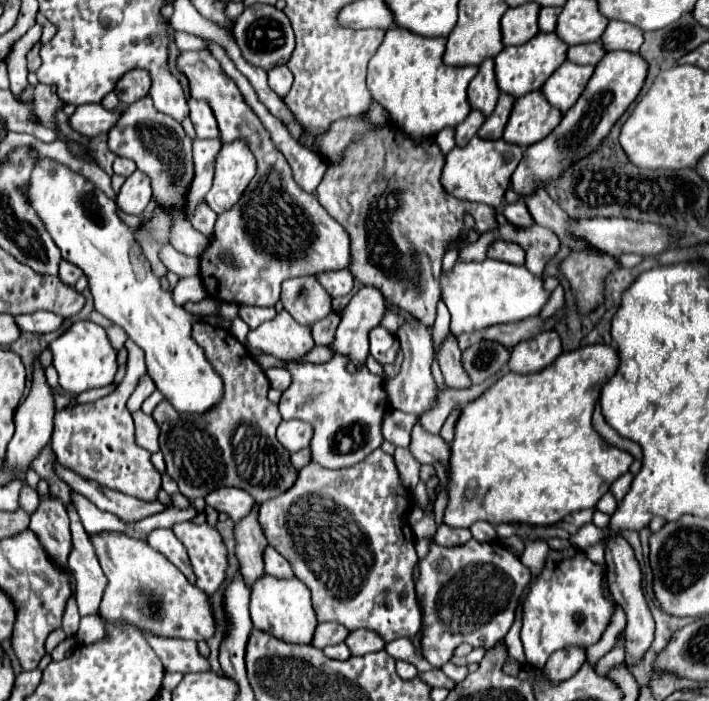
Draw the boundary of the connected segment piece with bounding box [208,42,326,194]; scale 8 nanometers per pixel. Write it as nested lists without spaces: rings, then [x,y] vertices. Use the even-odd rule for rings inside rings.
[[[208,42],[208,50],[214,54],[214,58],[220,62],[220,66],[222,66],[222,70],[236,82],[236,86],[238,86],[238,90],[242,92],[242,96],[244,96],[244,100],[246,100],[246,104],[256,112],[256,116],[260,118],[260,122],[264,124],[264,128],[270,132],[270,138],[272,138],[272,142],[276,144],[276,148],[284,154],[284,158],[288,160],[288,164],[290,164],[290,168],[292,168],[292,172],[294,172],[294,180],[296,180],[296,184],[302,188],[302,190],[306,190],[306,192],[310,192],[310,194],[314,194],[316,192],[316,188],[318,188],[318,184],[322,182],[322,178],[324,178],[324,172],[326,172],[326,160],[320,156],[320,154],[312,154],[312,150],[304,150],[304,146],[300,146],[292,136],[290,136],[290,132],[286,130],[286,126],[278,120],[278,118],[274,118],[270,112],[268,112],[268,108],[256,98],[256,92],[252,90],[252,84],[248,82],[248,78],[244,78],[244,74],[240,74],[240,70],[236,70],[236,66],[234,66],[234,62],[228,58],[228,52],[222,48],[222,46],[216,46],[216,42]]]

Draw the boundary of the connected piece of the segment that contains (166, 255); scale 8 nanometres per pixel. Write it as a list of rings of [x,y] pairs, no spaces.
[[[170,244],[164,246],[166,250],[160,252],[162,256],[162,262],[166,262],[166,268],[176,272],[180,278],[182,276],[196,276],[198,274],[198,258],[192,258],[192,256],[186,256],[182,252],[178,252],[176,248],[172,248]]]

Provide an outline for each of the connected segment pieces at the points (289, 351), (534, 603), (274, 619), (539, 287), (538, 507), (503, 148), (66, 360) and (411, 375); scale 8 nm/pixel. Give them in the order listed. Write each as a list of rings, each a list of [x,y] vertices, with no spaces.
[[[280,310],[276,318],[248,332],[246,346],[248,350],[272,354],[278,360],[298,360],[314,348],[314,338],[308,326],[300,326],[294,318],[288,318],[286,310]]]
[[[574,546],[550,550],[546,568],[534,582],[524,602],[520,636],[528,664],[540,670],[558,648],[588,648],[600,640],[616,610],[616,604],[604,596],[604,576],[606,566],[592,562],[582,550],[576,550]]]
[[[264,574],[260,580],[256,580],[250,594],[250,616],[256,630],[276,634],[276,638],[292,644],[312,644],[312,634],[318,626],[318,618],[312,610],[312,598],[308,594],[308,588],[298,578],[278,580]]]
[[[484,260],[470,264],[456,262],[448,276],[442,274],[442,298],[452,314],[450,330],[458,336],[462,332],[476,332],[494,324],[520,322],[528,316],[538,316],[550,300],[550,292],[544,288],[544,278],[532,274],[526,266]]]
[[[592,344],[592,346],[582,346],[570,352],[562,352],[548,368],[532,372],[532,374],[516,374],[516,372],[506,372],[496,384],[492,384],[484,394],[480,394],[474,402],[470,402],[466,408],[462,408],[462,414],[456,422],[456,432],[454,432],[454,442],[452,442],[452,456],[450,456],[450,466],[448,466],[448,508],[444,512],[444,522],[454,528],[468,528],[476,520],[488,520],[490,524],[508,524],[508,522],[520,522],[520,524],[536,524],[536,526],[546,526],[562,520],[566,514],[572,514],[576,510],[586,510],[594,508],[598,500],[610,490],[610,484],[620,478],[622,474],[628,472],[632,464],[632,456],[616,446],[610,446],[592,426],[592,412],[594,406],[600,398],[602,386],[616,374],[618,366],[618,354],[614,346],[608,344]]]
[[[476,136],[464,148],[454,146],[454,150],[446,154],[446,164],[442,170],[442,186],[448,194],[460,200],[480,202],[492,206],[494,210],[500,210],[504,204],[504,192],[510,186],[510,176],[516,170],[520,158],[522,158],[520,146],[508,144],[504,140],[488,142]]]
[[[78,320],[58,336],[52,344],[52,366],[58,372],[58,384],[66,394],[80,394],[90,388],[100,388],[112,384],[112,378],[118,370],[116,366],[116,352],[106,338],[106,330],[90,320]]]
[[[410,320],[406,326],[402,326],[398,330],[396,336],[400,340],[400,346],[402,346],[402,352],[404,352],[404,362],[402,362],[400,374],[386,382],[390,404],[392,404],[392,408],[402,410],[402,412],[426,414],[438,402],[438,386],[436,386],[434,376],[430,372],[430,364],[434,360],[432,336],[430,336],[428,328],[422,322],[418,322],[418,320]]]

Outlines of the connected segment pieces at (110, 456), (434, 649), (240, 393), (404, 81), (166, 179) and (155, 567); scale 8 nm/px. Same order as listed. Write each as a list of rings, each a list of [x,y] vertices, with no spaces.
[[[126,340],[126,350],[128,366],[116,390],[96,402],[70,406],[62,412],[56,412],[50,446],[60,466],[80,474],[82,478],[100,482],[100,486],[108,486],[110,490],[118,490],[140,500],[156,500],[156,494],[160,490],[160,472],[150,462],[152,454],[136,446],[134,422],[126,408],[126,402],[136,388],[138,378],[146,374],[144,352],[132,340]]]
[[[472,538],[466,542],[466,546],[450,548],[436,546],[436,542],[430,542],[428,554],[420,562],[420,578],[416,582],[416,594],[424,608],[424,658],[434,666],[444,666],[452,658],[454,648],[464,642],[474,648],[492,648],[510,630],[518,598],[528,582],[530,570],[520,562],[518,556],[514,556],[510,550],[496,542],[478,542]]]
[[[194,322],[192,338],[202,346],[208,362],[222,376],[224,400],[206,414],[180,414],[166,400],[156,406],[154,418],[160,426],[160,450],[166,460],[166,472],[176,480],[180,492],[190,500],[204,498],[212,490],[218,490],[222,486],[246,490],[258,504],[284,494],[284,490],[292,488],[292,484],[296,482],[298,470],[290,462],[290,452],[284,450],[284,446],[276,440],[276,426],[282,422],[282,418],[278,406],[266,398],[270,384],[264,376],[264,370],[254,362],[246,346],[220,326],[210,326],[208,322]]]
[[[392,26],[386,30],[386,38],[382,46],[368,64],[366,84],[372,98],[390,114],[392,122],[398,126],[398,130],[404,130],[408,138],[434,138],[444,128],[456,128],[470,112],[466,100],[466,88],[474,78],[474,74],[478,72],[478,66],[462,66],[462,68],[444,66],[442,62],[444,44],[446,38],[424,38],[408,30],[402,30],[398,26]]]
[[[150,96],[124,108],[120,120],[108,132],[108,148],[118,156],[134,160],[136,166],[150,176],[156,202],[170,208],[184,204],[184,194],[192,180],[192,142],[176,120],[166,118],[166,114],[160,114],[152,106]]]
[[[104,532],[98,536],[90,536],[100,566],[108,578],[108,586],[104,590],[104,598],[100,604],[100,616],[112,622],[124,620],[134,624],[136,628],[146,628],[152,634],[168,636],[168,638],[186,638],[186,640],[210,640],[214,636],[214,612],[210,606],[208,594],[188,582],[188,578],[158,550],[150,548],[144,540],[134,540],[124,534]]]

